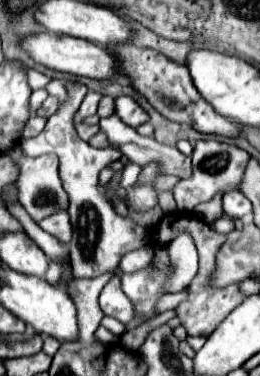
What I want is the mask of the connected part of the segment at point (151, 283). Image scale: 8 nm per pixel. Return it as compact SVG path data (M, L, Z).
M149 266L141 272L121 276L121 288L133 300L137 308L137 316L147 314L149 318L153 318L155 304L161 298L161 292L169 274L171 274L171 268L165 272L159 272L153 266Z

